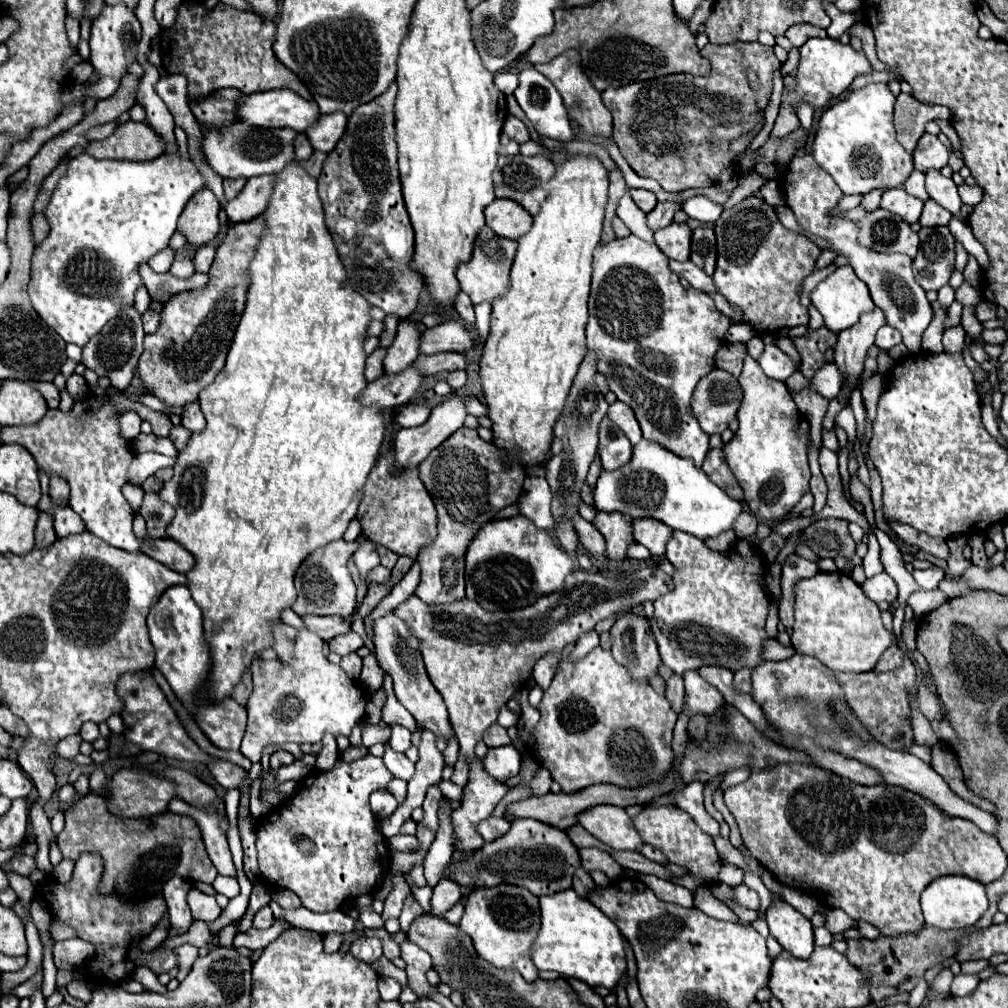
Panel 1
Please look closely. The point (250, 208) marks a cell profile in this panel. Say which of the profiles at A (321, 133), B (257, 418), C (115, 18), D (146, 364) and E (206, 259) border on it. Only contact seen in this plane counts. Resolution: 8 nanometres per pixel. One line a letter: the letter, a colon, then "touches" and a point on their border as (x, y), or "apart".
A: apart
B: touches (269, 195)
C: apart
D: touches (245, 221)
E: apart

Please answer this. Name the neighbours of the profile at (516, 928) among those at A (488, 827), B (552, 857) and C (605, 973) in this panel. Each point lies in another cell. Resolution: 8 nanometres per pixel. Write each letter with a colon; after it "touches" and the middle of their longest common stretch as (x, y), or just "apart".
A: apart
B: touches (509, 883)
C: touches (536, 936)

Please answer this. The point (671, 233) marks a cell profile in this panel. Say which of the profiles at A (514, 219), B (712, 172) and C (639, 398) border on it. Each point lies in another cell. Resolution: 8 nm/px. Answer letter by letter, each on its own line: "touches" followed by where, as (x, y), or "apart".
A: apart
B: apart
C: touches (661, 250)

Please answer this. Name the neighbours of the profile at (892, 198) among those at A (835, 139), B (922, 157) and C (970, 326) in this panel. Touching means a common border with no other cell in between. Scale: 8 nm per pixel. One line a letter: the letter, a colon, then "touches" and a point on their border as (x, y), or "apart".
A: touches (893, 187)
B: apart
C: apart

